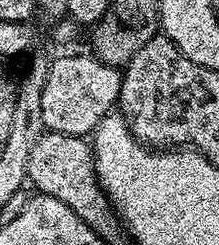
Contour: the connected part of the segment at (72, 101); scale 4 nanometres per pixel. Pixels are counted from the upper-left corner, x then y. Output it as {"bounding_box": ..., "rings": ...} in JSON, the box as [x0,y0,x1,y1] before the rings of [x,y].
{"bounding_box":[42,54,120,137],"rings":[[[91,54],[60,56],[48,65],[46,86],[42,86],[42,122],[45,129],[58,134],[87,137],[117,107],[120,99],[119,68],[106,66]]]}

